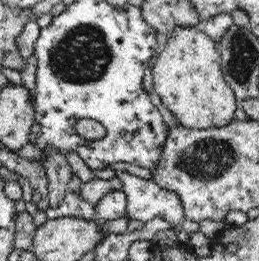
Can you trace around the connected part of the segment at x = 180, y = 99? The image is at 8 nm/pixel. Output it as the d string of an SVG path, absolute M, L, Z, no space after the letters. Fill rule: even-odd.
M178 26L162 49L152 68L153 87L166 109L186 128L224 126L234 120L237 100L224 81L221 54L215 40L197 26Z

